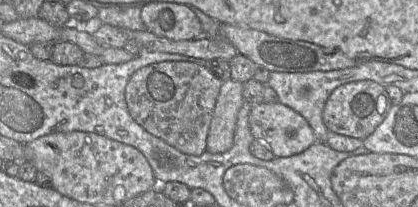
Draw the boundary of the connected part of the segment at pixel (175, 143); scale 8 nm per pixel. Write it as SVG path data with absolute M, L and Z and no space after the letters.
M163 61L133 73L125 89L125 100L133 120L147 132L184 154L199 156L207 149L209 127L222 83L204 66L186 61Z

